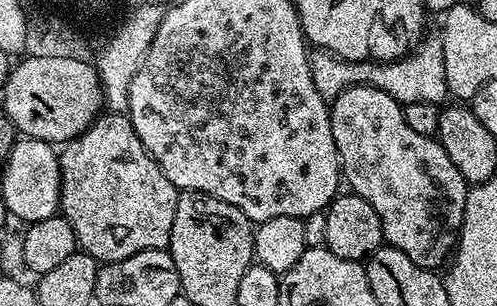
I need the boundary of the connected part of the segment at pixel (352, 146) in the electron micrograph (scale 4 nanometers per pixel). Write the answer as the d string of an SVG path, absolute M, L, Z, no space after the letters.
M352 84L342 90L331 101L330 111L330 126L336 152L340 155L343 179L355 195L374 206L374 214L378 214L382 222L387 247L402 250L402 254L418 266L439 269L439 264L453 255L458 243L470 187L462 174L458 174L458 166L450 162L450 154L446 154L439 139L414 131L406 122L400 101L371 84Z

